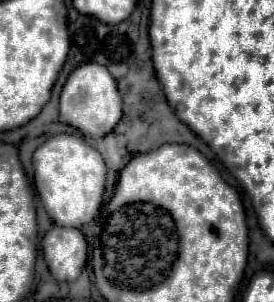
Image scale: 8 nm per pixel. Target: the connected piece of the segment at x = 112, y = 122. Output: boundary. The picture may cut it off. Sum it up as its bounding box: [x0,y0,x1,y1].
[60,64,122,138]

